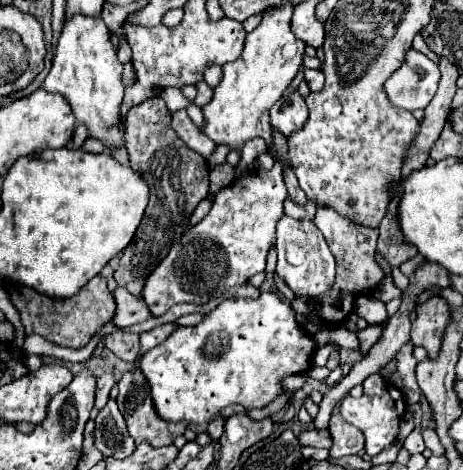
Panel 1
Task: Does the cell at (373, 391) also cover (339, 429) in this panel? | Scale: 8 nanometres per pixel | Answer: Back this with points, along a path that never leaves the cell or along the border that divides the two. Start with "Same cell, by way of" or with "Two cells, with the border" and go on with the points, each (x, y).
Two cells, with the border (340, 412), (344, 421), (354, 425), (364, 434), (365, 444), (363, 447)

